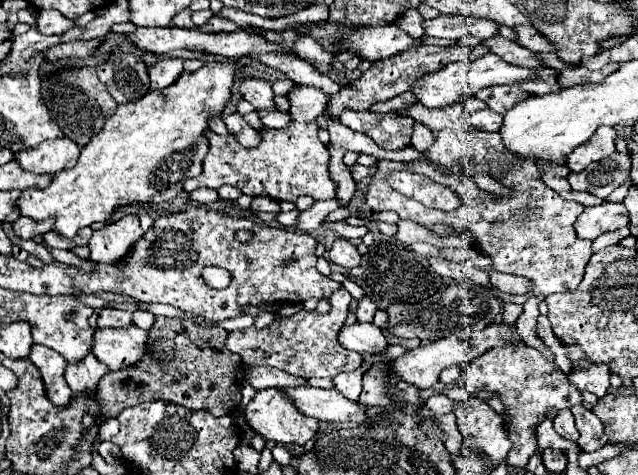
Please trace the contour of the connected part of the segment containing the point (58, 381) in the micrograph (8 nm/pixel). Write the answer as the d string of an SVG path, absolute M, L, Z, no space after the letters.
M36 344L30 352L30 362L40 370L42 382L44 382L44 392L46 398L60 408L66 408L72 400L70 386L64 380L64 370L66 370L66 360L54 352L52 348Z

